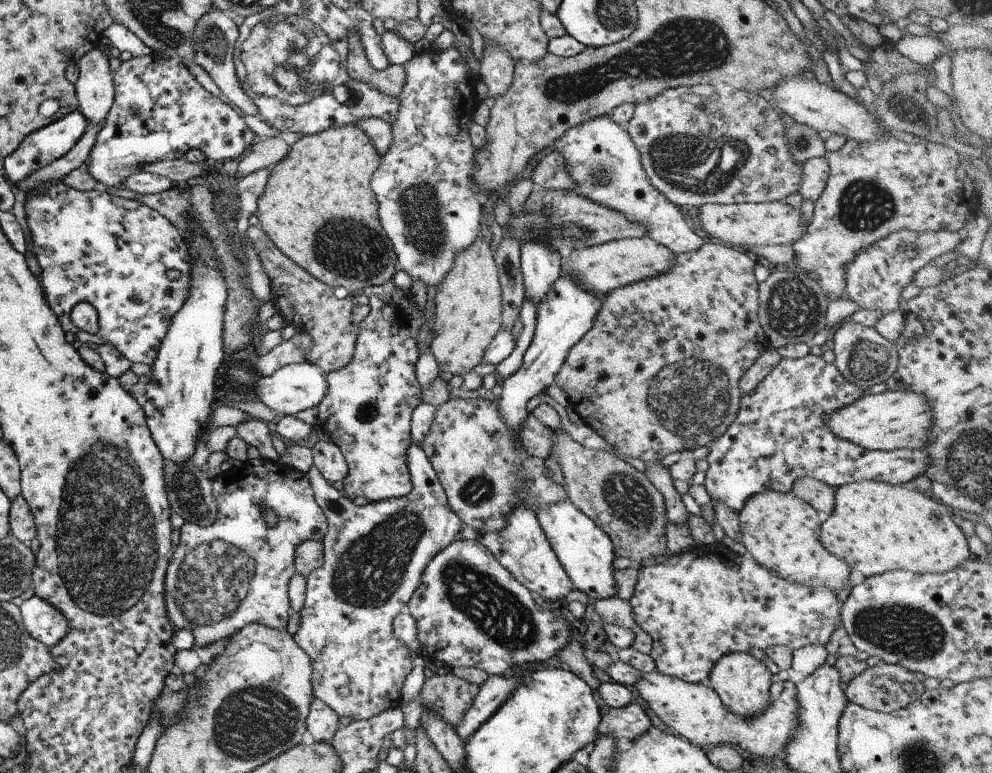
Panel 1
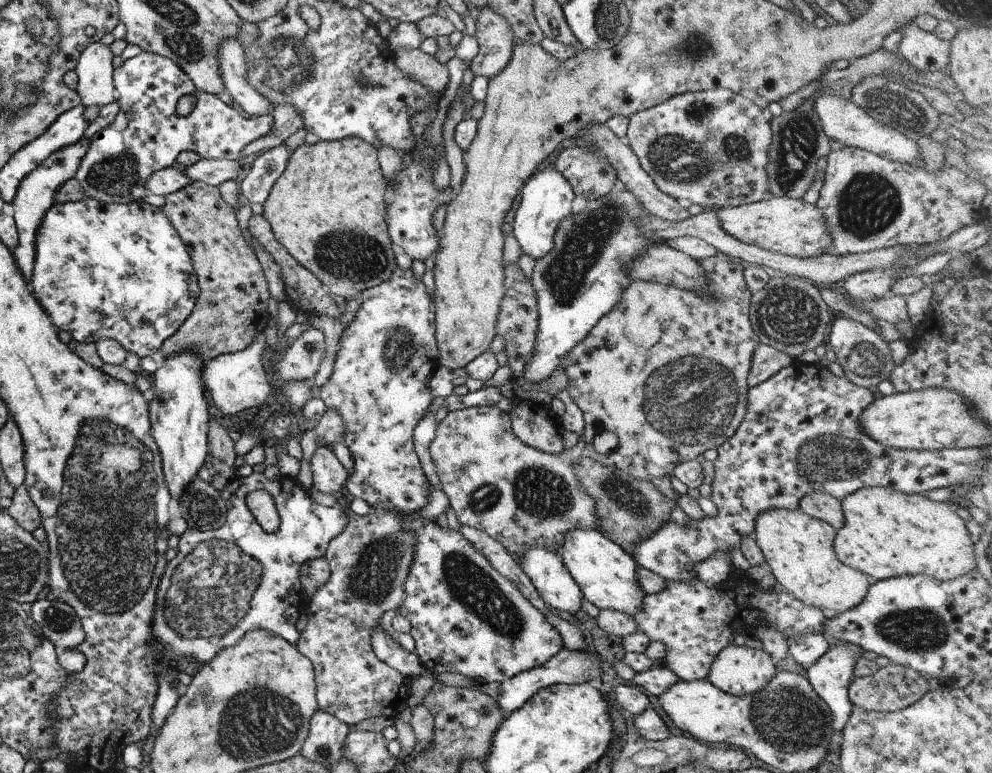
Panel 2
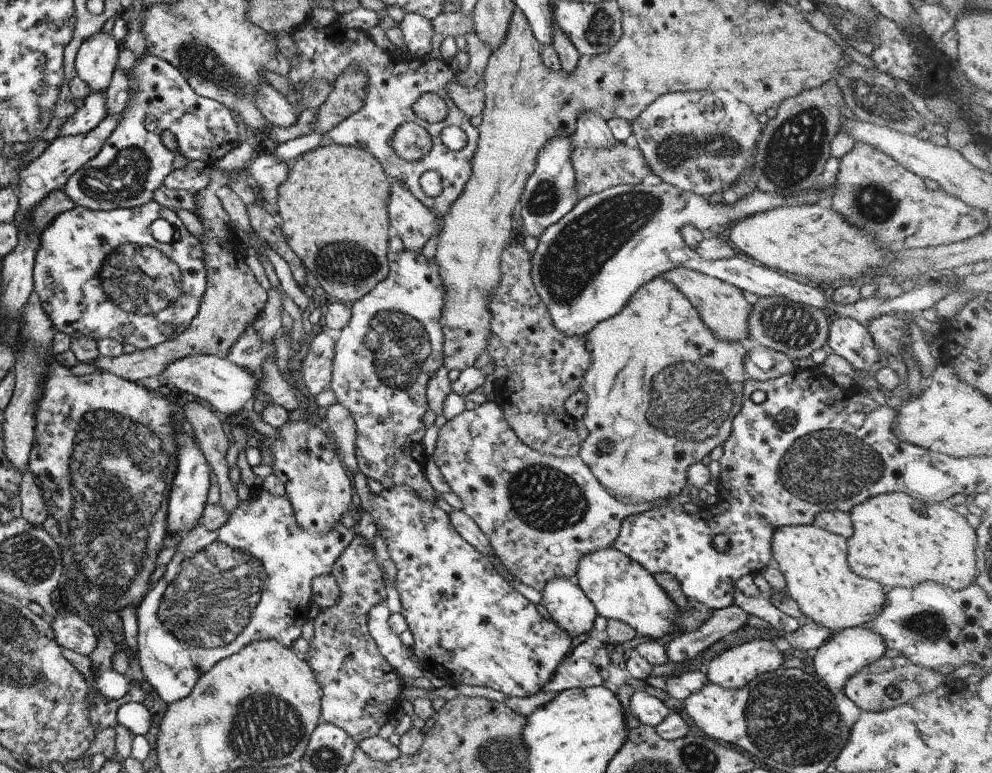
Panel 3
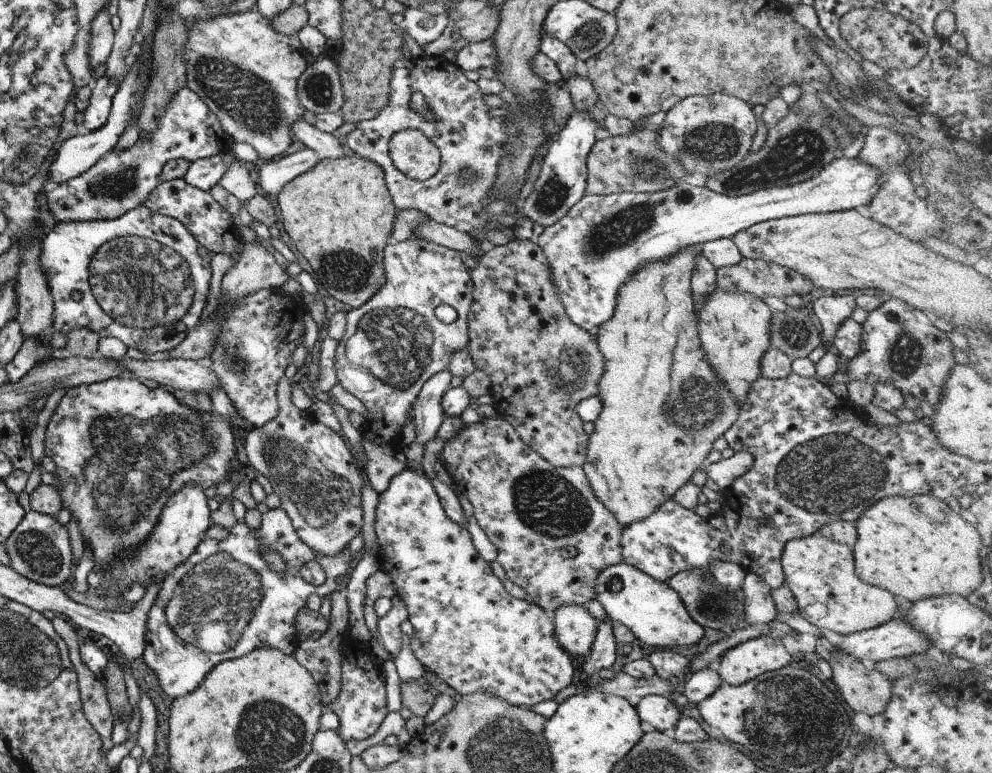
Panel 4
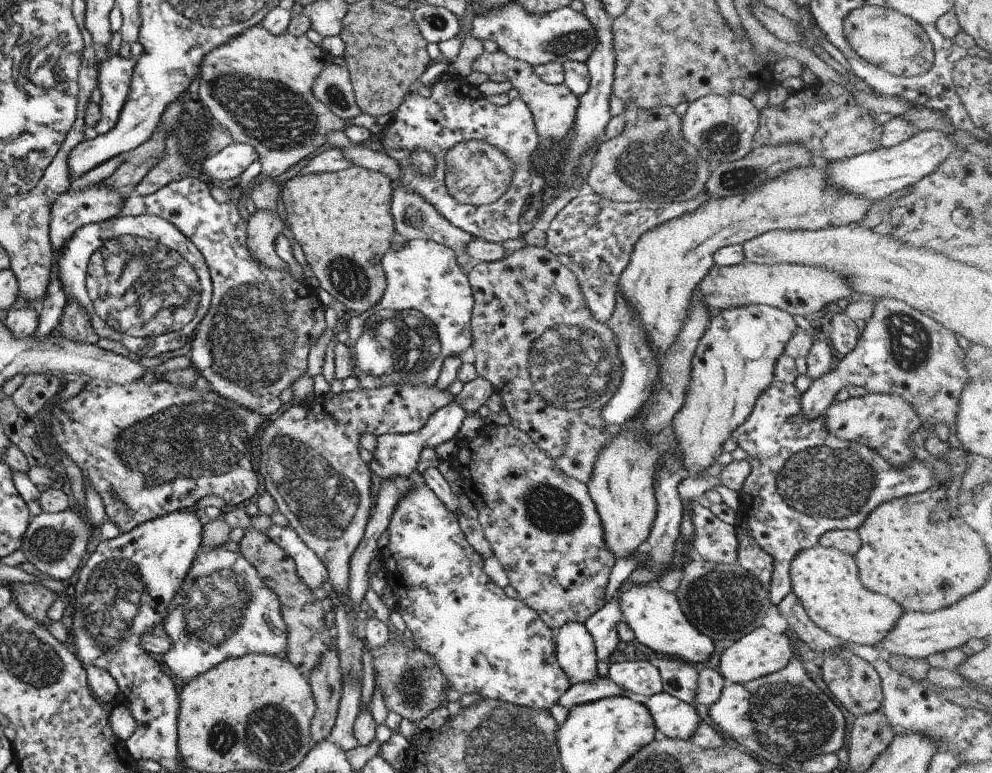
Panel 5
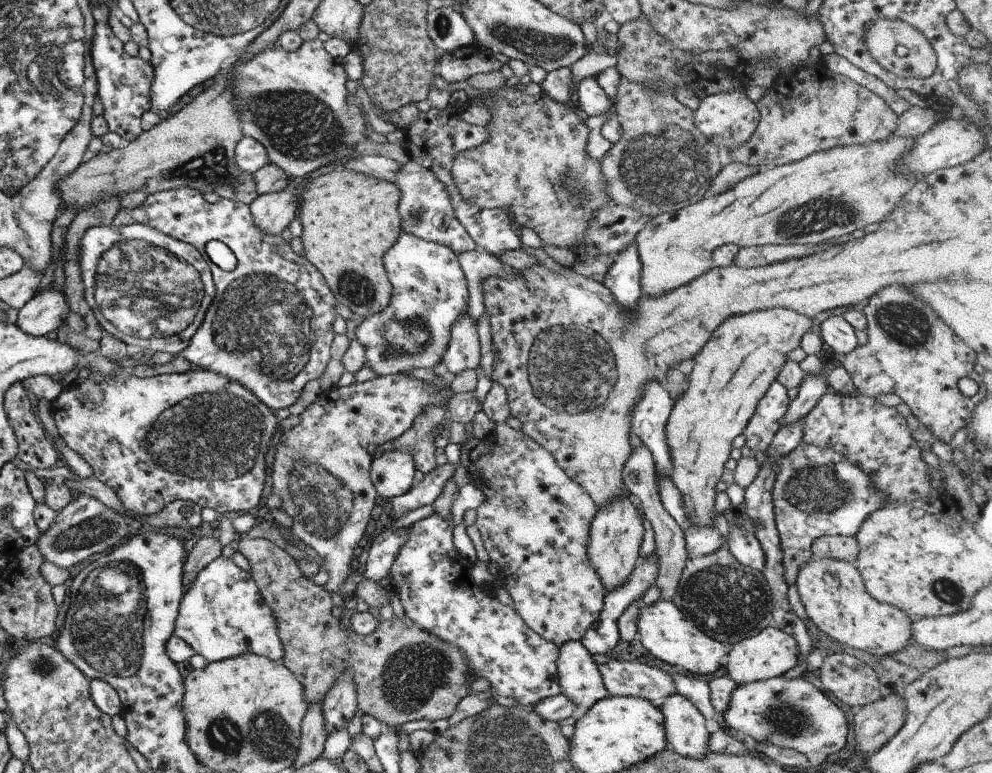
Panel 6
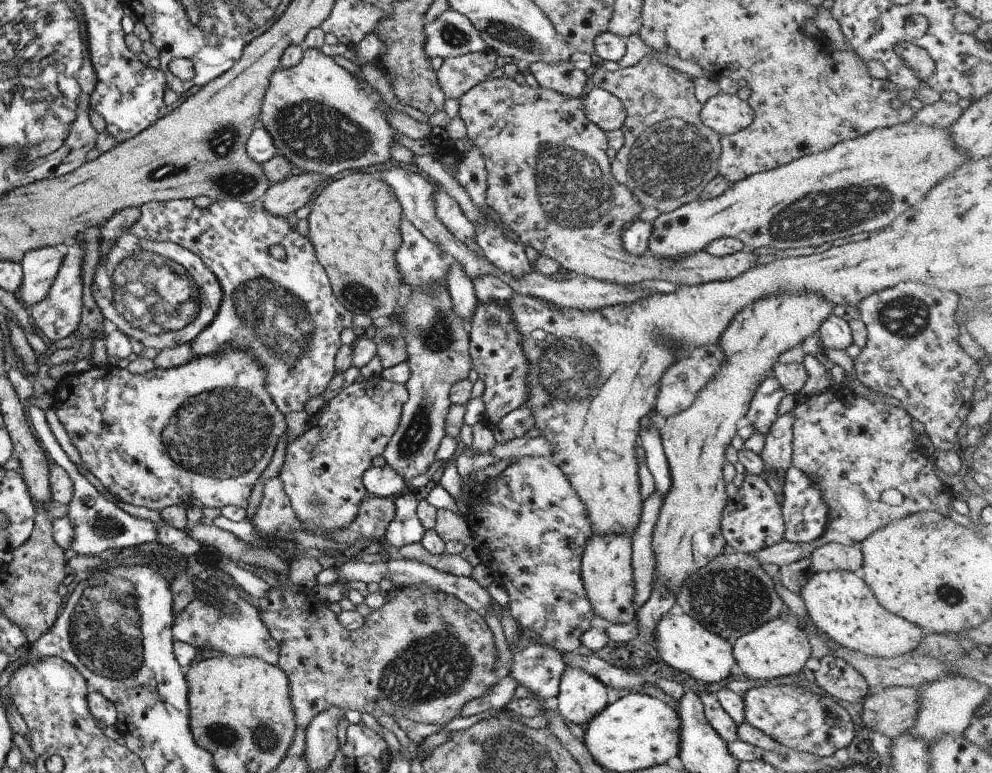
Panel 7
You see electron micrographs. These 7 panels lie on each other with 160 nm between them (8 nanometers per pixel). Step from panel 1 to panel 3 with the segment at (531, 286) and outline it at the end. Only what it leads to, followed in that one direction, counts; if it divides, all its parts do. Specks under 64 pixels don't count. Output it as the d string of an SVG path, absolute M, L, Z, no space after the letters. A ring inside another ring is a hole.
M561 135L547 141L536 154L532 174L525 183L524 190L518 200L520 206L521 226L519 232L523 236L539 236L550 224L565 216L577 202L575 190L575 173L572 165L572 148L569 135Z

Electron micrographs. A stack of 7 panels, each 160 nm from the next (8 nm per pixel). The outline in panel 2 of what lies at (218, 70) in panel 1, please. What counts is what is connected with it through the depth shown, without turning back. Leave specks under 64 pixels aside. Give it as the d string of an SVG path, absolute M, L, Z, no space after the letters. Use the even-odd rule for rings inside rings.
M223 38L217 48L217 70L223 89L233 100L236 109L244 116L257 117L271 113L267 98L247 84L244 52L235 38Z

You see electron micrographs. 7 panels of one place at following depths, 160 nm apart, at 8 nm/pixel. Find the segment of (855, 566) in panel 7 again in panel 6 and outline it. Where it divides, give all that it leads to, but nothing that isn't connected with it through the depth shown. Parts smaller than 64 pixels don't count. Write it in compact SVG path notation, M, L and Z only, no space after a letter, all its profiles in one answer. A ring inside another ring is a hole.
M823 535L817 537L810 544L811 556L809 561L815 559L835 559L853 564L858 555L858 546L855 537L845 535Z

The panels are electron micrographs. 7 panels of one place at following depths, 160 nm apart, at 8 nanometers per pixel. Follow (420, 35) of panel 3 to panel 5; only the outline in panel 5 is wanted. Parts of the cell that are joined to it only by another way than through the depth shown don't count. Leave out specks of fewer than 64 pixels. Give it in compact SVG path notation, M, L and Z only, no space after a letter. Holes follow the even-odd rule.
M433 1L419 5L411 12L419 34L425 42L449 41L460 31L458 20L449 10L437 6Z

